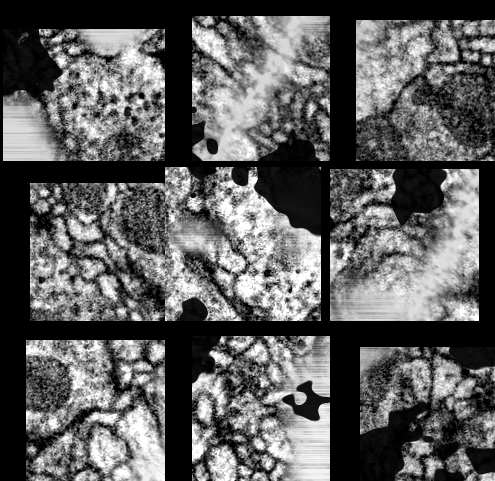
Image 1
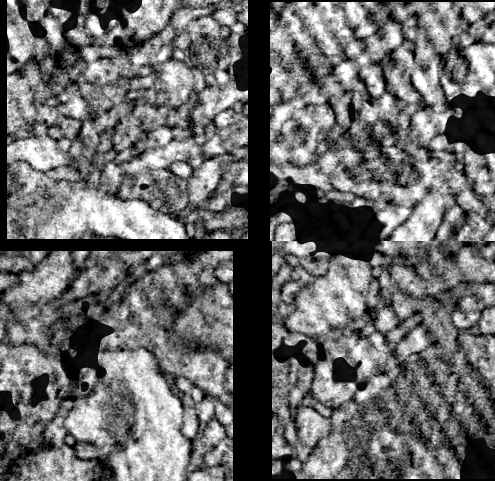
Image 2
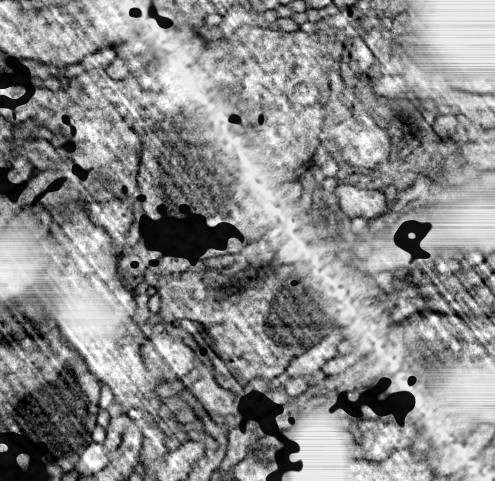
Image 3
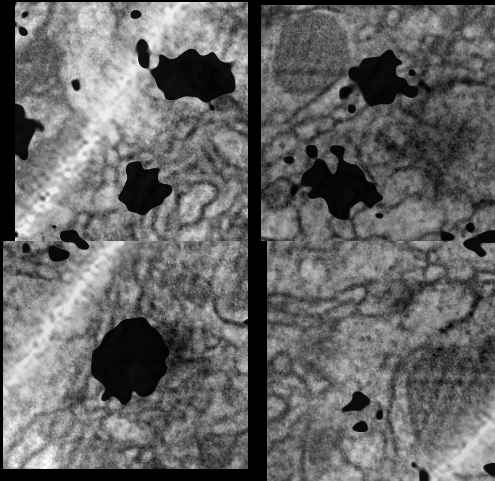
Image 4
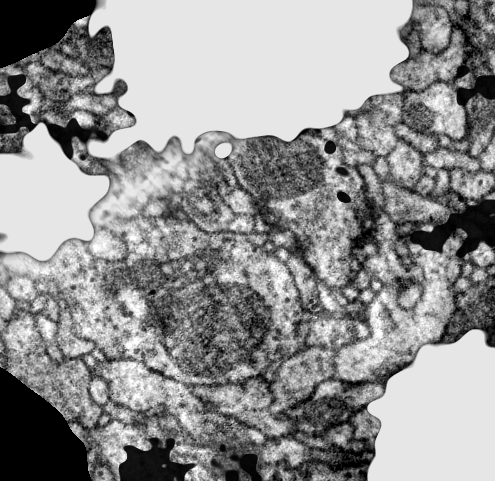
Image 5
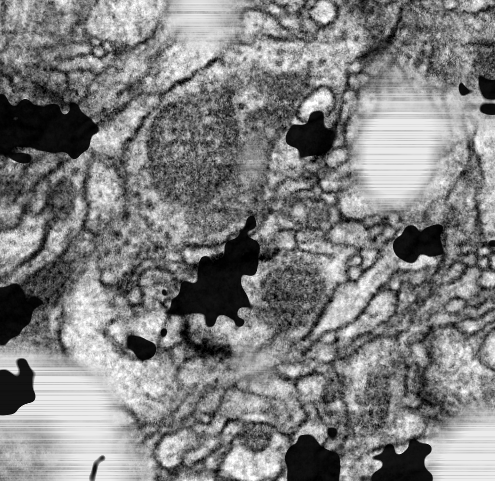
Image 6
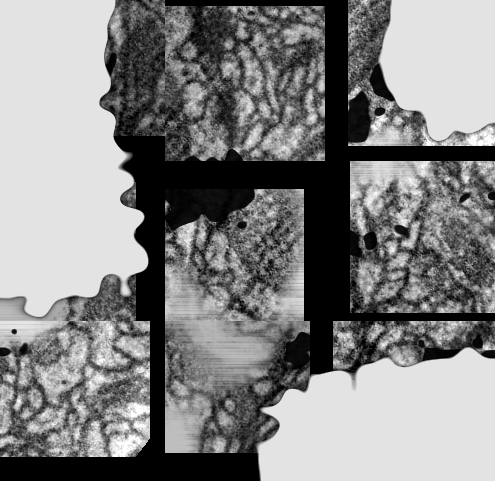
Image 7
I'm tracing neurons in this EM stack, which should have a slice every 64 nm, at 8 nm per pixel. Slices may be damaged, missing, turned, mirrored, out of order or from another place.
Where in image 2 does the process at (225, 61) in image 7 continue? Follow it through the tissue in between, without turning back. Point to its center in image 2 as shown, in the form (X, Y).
(105, 72)

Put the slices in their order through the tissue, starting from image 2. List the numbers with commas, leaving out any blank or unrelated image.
2, 7, 6, 5, 4, 3, 1

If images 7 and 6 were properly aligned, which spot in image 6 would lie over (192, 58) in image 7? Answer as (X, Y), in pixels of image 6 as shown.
(346, 73)

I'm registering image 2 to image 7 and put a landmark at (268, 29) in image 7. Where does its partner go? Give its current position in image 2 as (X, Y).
(73, 122)

